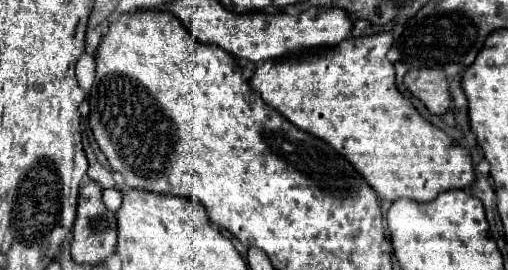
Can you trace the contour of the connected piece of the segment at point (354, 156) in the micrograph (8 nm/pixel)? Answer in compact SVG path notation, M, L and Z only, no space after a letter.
M384 31L368 37L350 37L330 49L330 57L280 57L264 61L252 75L250 87L262 95L262 99L280 111L292 125L302 131L324 139L334 151L344 155L366 183L376 191L380 201L412 199L426 203L436 199L440 191L462 189L474 181L472 159L468 151L452 145L450 137L424 121L414 105L394 85L394 65L388 61L388 47L394 43L394 31Z

